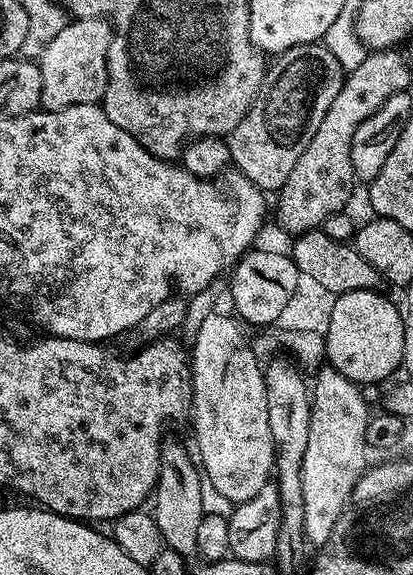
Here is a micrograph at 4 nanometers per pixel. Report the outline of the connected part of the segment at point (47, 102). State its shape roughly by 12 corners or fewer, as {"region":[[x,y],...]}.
{"region":[[71,20],[38,61],[41,108],[101,102],[112,26]]}

